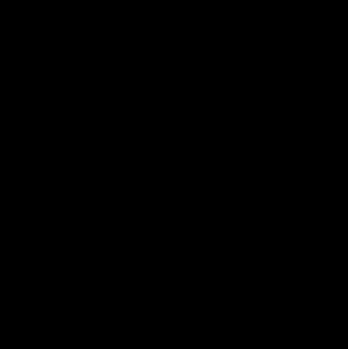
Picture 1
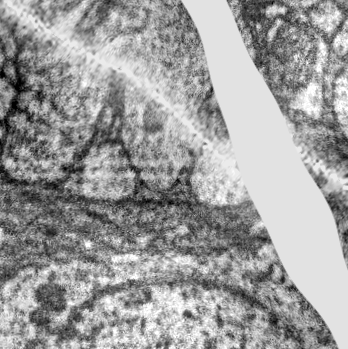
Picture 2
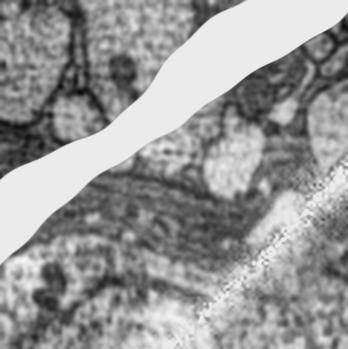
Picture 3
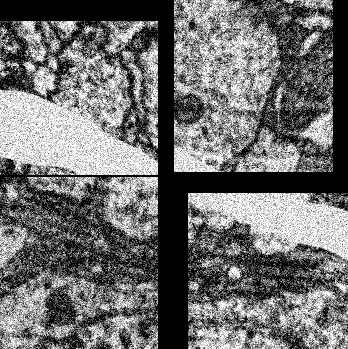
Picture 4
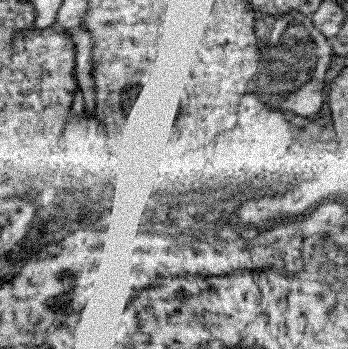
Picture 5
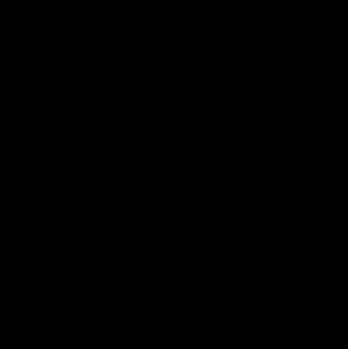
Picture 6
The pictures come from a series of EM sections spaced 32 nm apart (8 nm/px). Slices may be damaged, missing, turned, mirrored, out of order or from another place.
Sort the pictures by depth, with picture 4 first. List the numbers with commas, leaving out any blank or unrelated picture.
4, 2, 3, 5

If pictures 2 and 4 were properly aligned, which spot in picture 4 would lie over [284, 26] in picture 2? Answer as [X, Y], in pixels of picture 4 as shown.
[324, 37]

